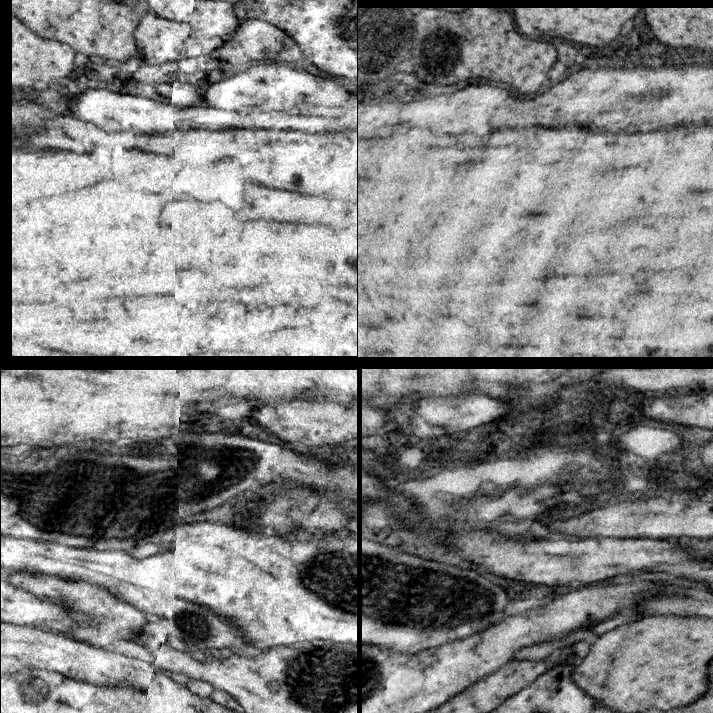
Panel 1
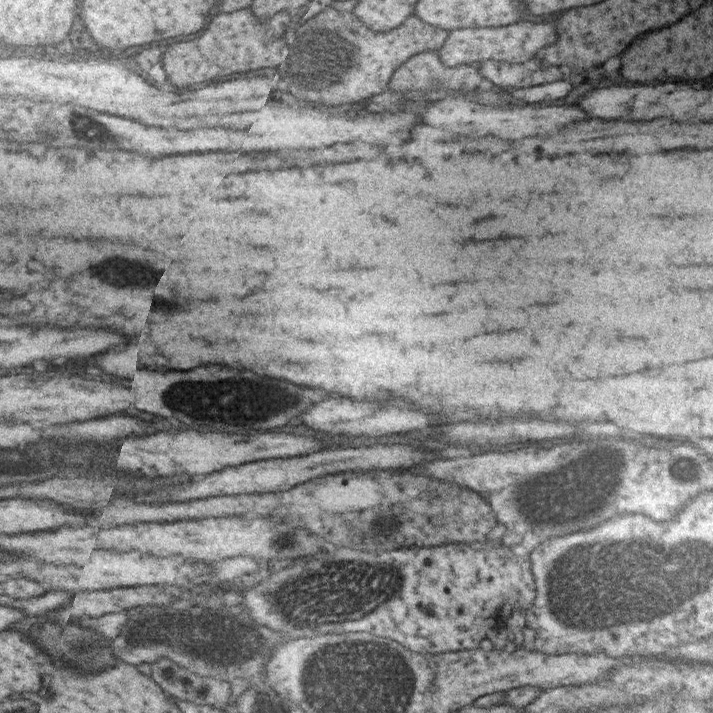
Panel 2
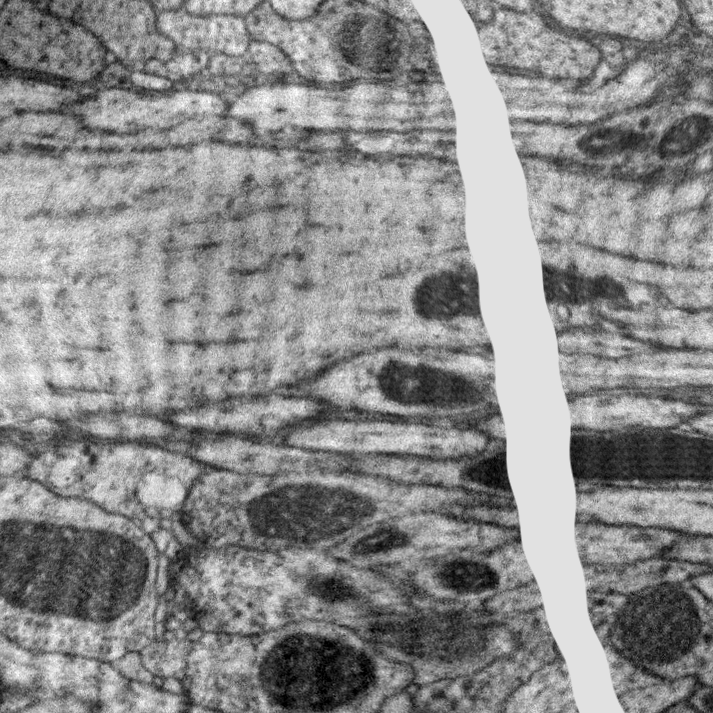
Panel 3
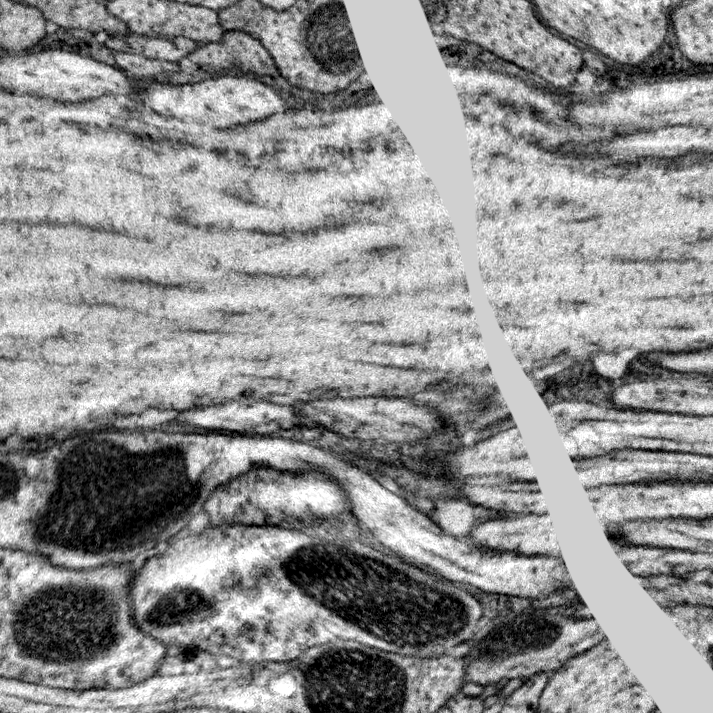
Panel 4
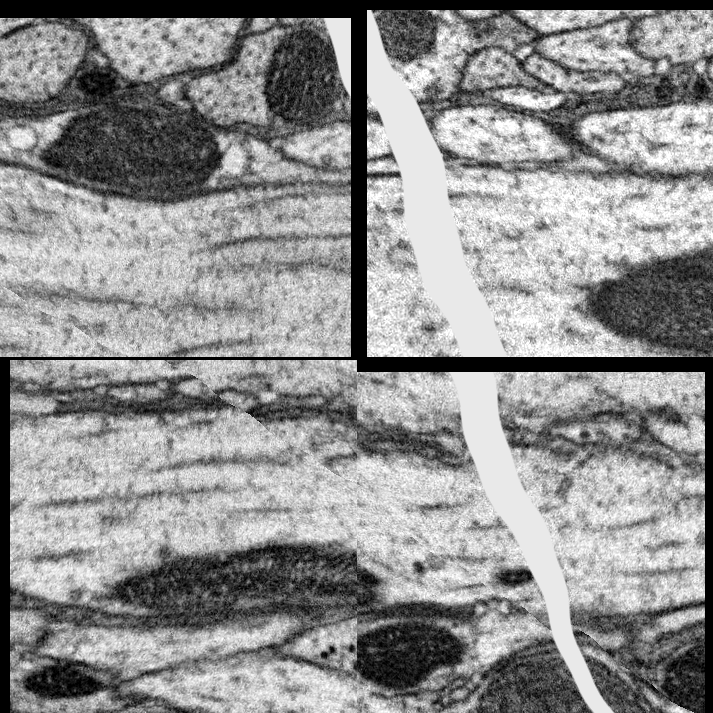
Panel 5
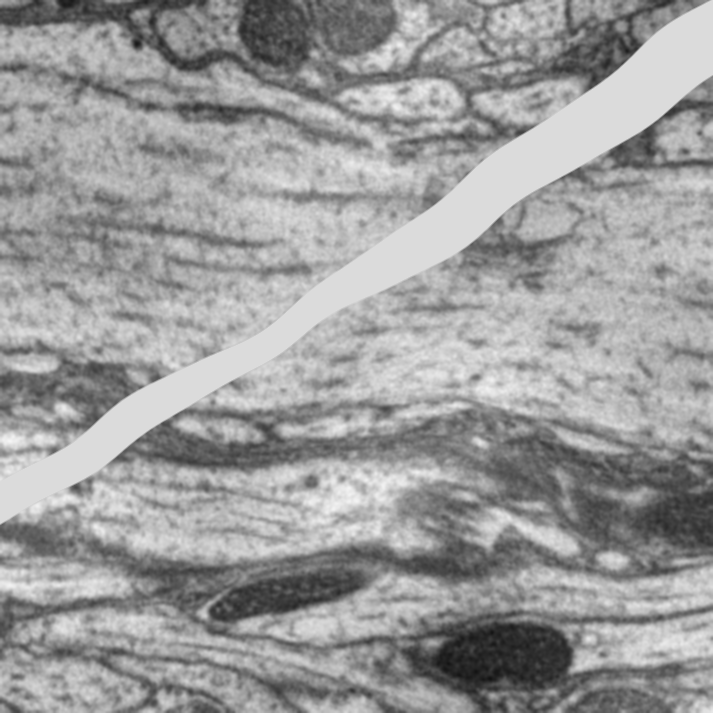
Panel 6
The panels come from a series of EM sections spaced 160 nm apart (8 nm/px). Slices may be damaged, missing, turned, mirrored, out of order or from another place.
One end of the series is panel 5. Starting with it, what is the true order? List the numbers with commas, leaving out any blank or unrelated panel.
5, 6, 1, 4, 2, 3

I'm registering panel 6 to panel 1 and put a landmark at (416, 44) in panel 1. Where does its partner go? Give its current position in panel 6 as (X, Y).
(289, 23)

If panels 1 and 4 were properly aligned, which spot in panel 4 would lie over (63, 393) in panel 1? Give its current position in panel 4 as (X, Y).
(55, 373)

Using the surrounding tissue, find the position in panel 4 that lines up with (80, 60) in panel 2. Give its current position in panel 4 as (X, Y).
(672, 78)

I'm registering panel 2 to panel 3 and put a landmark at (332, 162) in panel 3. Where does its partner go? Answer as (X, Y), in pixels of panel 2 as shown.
(339, 185)

